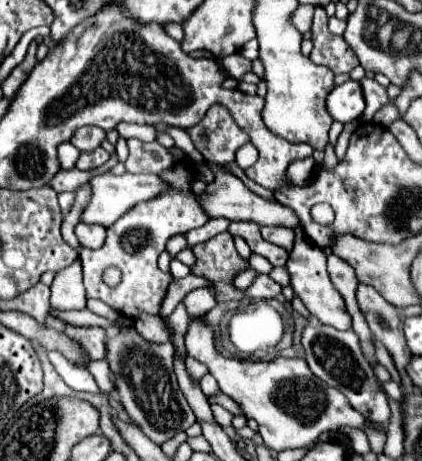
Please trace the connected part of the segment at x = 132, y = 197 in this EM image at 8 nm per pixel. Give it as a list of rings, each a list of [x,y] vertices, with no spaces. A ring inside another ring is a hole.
[[[97,173],[97,175],[91,177],[91,189],[93,189],[93,197],[91,197],[91,203],[87,205],[87,209],[83,211],[81,221],[111,227],[121,215],[125,215],[137,203],[155,199],[161,193],[165,193],[169,189],[169,183],[163,181],[159,175],[131,175],[131,173],[125,173],[125,175],[117,177],[113,173]]]

